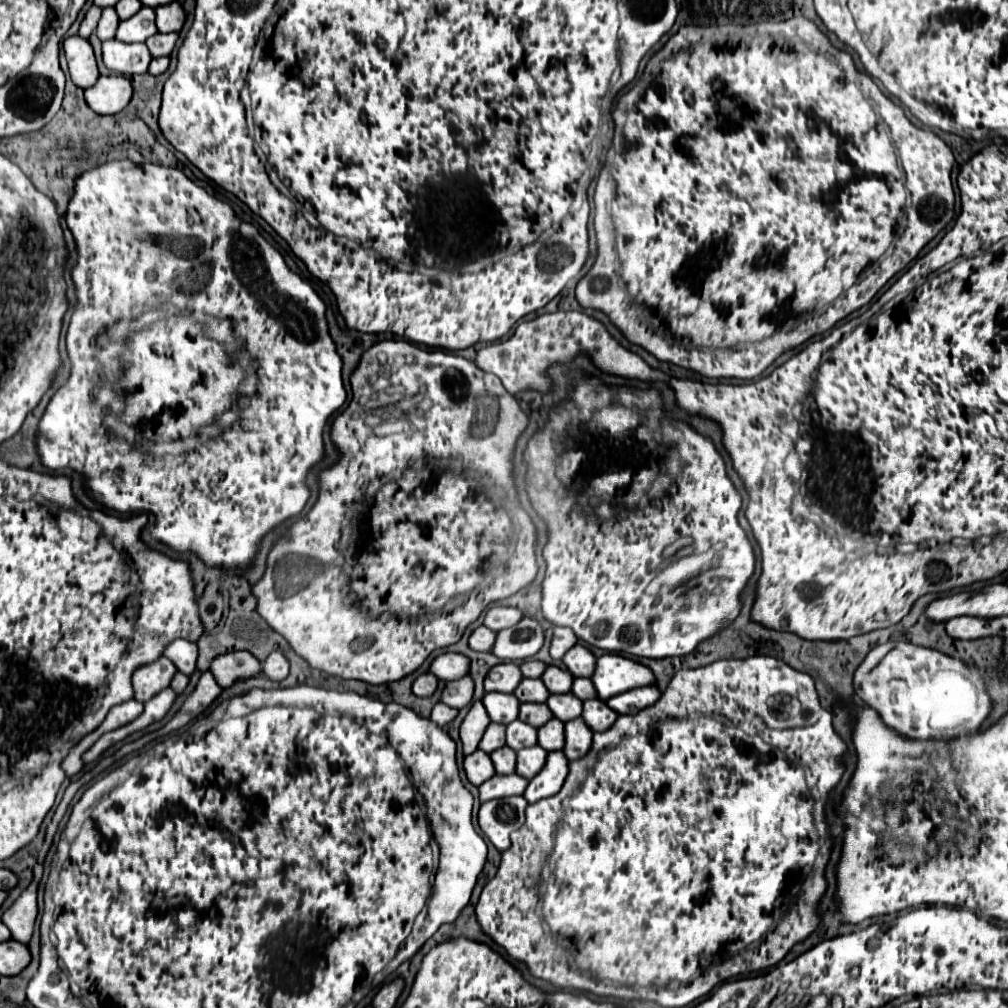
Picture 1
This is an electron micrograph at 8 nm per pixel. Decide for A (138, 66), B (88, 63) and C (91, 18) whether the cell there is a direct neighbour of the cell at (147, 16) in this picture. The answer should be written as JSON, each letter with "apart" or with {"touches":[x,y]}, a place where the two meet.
{"A":{"touches":[128,42]},"B":"apart","C":"apart"}

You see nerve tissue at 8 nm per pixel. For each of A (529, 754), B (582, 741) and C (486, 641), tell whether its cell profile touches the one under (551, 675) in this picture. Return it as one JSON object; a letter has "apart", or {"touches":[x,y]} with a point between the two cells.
{"A":"apart","B":"apart","C":"apart"}

